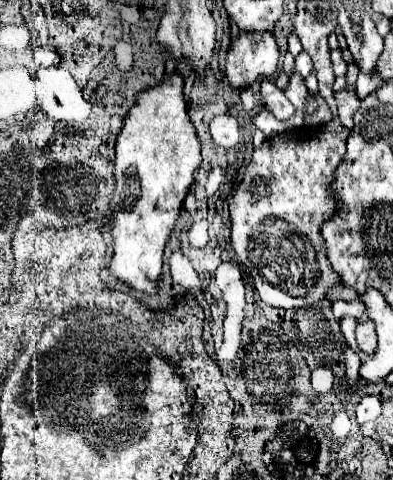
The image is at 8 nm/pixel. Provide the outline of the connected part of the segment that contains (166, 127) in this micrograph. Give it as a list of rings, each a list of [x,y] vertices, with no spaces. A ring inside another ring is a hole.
[[[164,73],[162,81],[154,87],[146,87],[136,95],[132,109],[128,111],[122,131],[116,141],[116,191],[110,203],[114,225],[114,257],[110,263],[112,275],[126,285],[154,293],[160,283],[162,273],[162,253],[170,239],[170,231],[178,221],[180,207],[188,193],[188,187],[194,183],[194,173],[198,171],[202,157],[200,157],[200,139],[192,121],[188,119],[188,107],[184,101],[184,79],[180,73]]]

